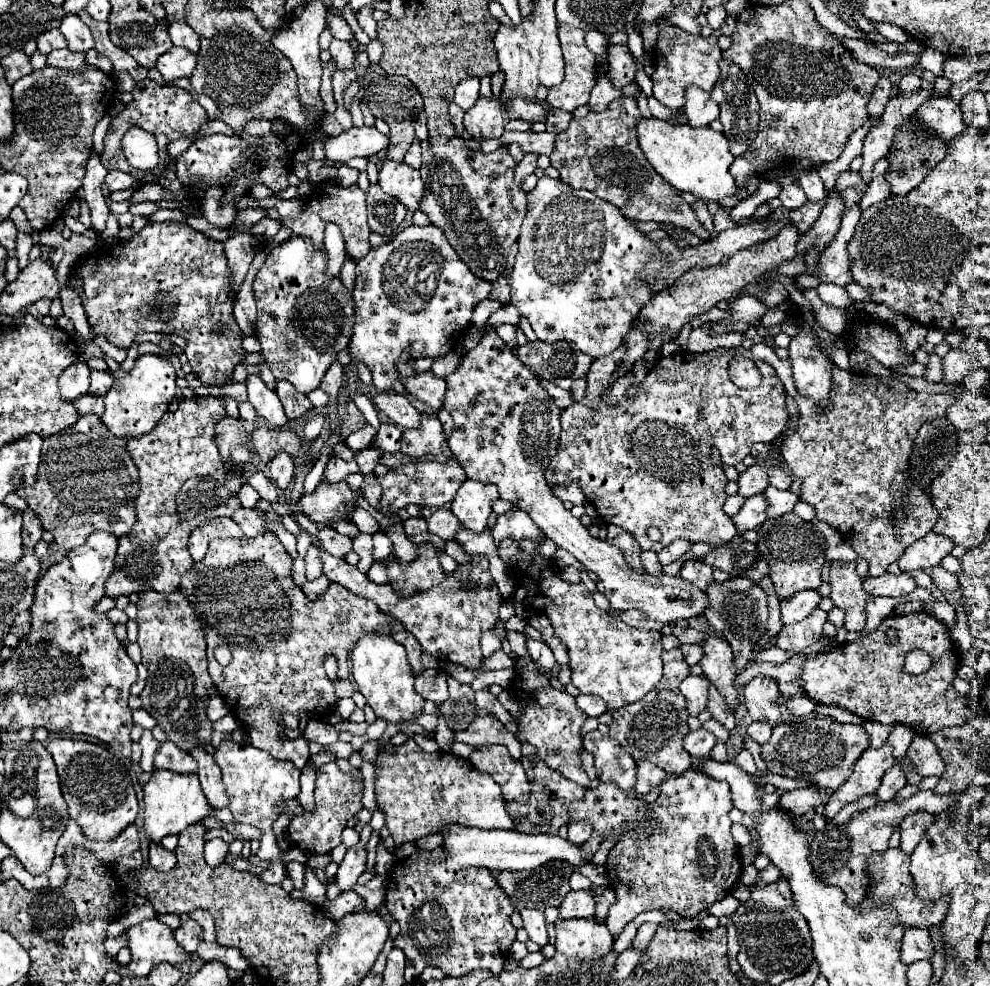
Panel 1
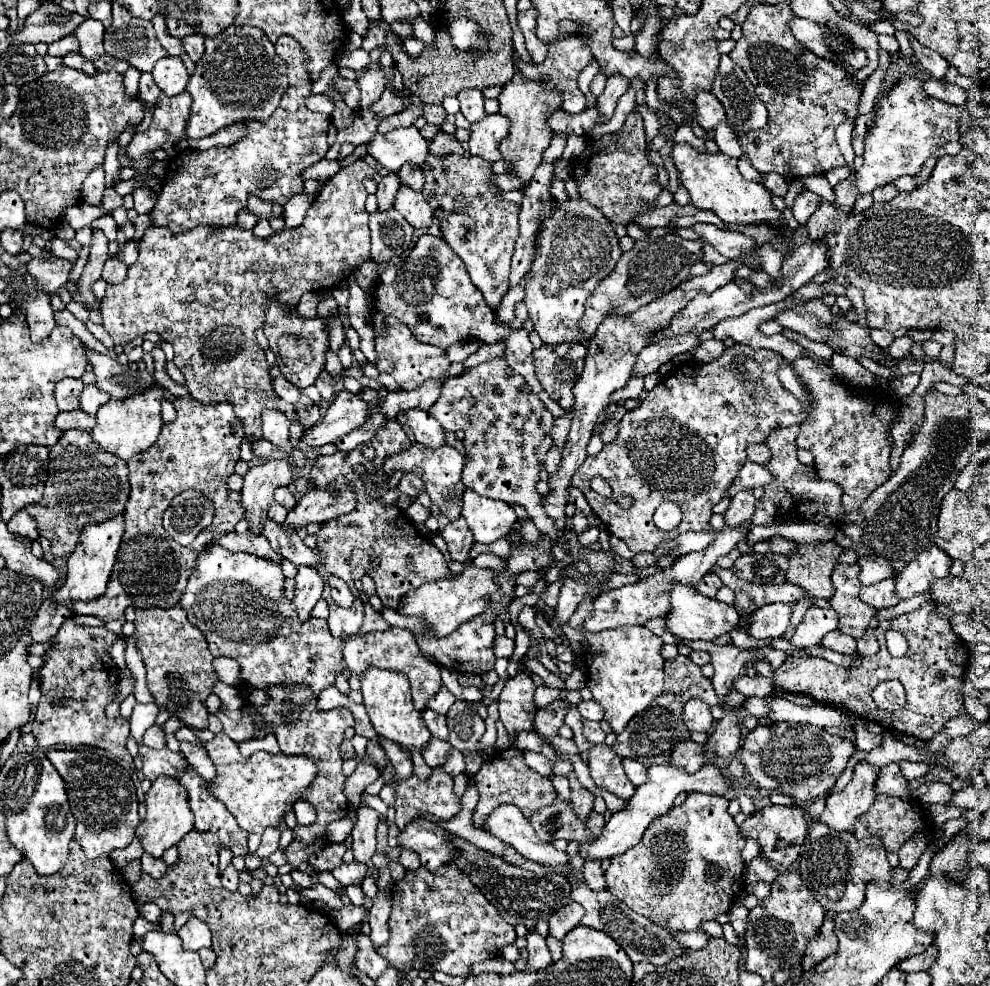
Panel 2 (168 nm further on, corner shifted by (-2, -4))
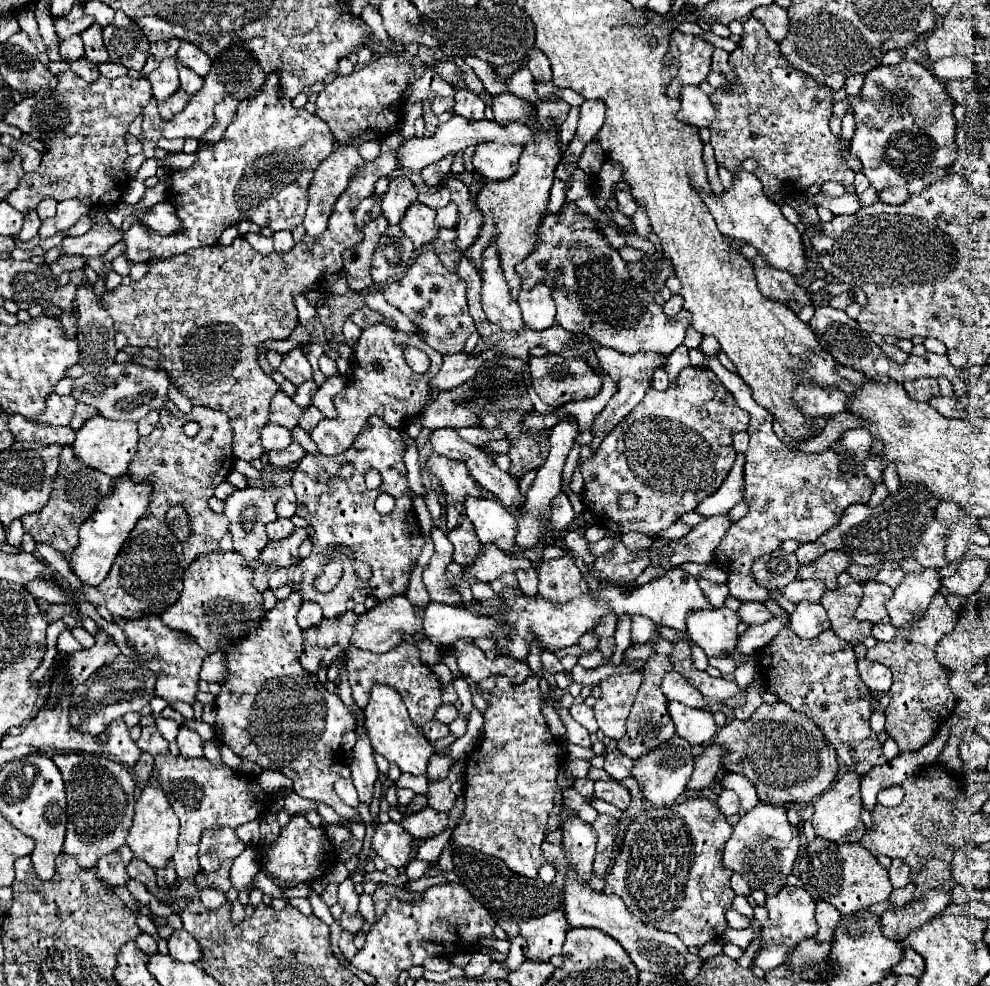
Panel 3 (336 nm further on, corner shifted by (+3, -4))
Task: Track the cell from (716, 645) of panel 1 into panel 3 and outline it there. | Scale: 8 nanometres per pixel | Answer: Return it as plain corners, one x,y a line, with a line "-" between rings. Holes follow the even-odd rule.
710,744
704,748
704,752
700,756
696,756
696,764
694,764
694,774
688,782
688,786
692,790
700,790
706,788
714,782
716,772
722,768
722,756
726,756
726,748
718,746
718,744

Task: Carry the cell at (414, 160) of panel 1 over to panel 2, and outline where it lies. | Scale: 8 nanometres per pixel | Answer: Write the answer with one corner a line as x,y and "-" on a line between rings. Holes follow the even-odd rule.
405,164
399,172
397,172
397,176
399,176
399,184
401,186
409,186
409,188
413,188
413,190
421,190
423,188
423,184
425,184
425,176
423,176
423,172
419,172
419,168
415,168
413,164

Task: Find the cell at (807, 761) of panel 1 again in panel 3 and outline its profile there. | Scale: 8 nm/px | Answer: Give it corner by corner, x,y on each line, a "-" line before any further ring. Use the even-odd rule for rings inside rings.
776,702
772,706
762,704
746,722
732,720
712,742
730,748
724,768
746,776
764,804
812,802
830,788
838,772
836,750
822,740
822,730
786,702

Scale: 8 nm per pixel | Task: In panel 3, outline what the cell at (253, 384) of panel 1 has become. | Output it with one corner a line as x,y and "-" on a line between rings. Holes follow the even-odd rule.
266,424
262,428
262,446
266,452
270,450
284,450
292,442
290,430
278,424

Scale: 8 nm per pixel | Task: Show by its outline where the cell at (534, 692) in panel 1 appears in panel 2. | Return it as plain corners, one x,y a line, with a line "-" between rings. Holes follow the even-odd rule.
571,772
569,776
569,784
571,784
571,806
577,814
577,818
581,822
585,822
593,810
593,796
591,792
587,792
587,788
583,788
575,776
575,772

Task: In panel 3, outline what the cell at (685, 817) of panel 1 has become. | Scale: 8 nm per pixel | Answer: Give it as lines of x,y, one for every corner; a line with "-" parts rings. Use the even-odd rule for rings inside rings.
692,798
666,808
646,808
638,814
622,842
622,850
606,878
606,894
616,894
638,920
676,934
686,946
704,946
716,940
726,926
726,910
732,906
734,890
730,886
732,872
722,864
724,844
732,834
732,826
720,812
716,802
708,798

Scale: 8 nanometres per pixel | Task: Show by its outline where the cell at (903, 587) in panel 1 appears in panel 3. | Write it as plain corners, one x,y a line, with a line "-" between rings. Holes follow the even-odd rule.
874,580
862,584
862,588
864,588
864,596
860,600
860,606
858,606
854,618
856,620
868,620
872,624
888,622
890,618
888,618
888,612
884,608
884,602
892,596
894,590
886,584
874,582

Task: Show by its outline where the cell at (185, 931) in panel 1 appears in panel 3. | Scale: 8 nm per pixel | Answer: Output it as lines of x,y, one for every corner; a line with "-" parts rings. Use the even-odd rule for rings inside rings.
184,928
172,932
168,938
168,952
180,962
198,962
202,958
202,946

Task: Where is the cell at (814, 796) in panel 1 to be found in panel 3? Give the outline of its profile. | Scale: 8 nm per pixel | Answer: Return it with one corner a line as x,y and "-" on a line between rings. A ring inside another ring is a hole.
756,804
734,826
732,836
724,846
724,864
726,868
740,872
742,878
750,884
750,888
760,888
766,894
776,894
784,886
786,876
792,872
798,846
800,846
798,828
788,822
786,808

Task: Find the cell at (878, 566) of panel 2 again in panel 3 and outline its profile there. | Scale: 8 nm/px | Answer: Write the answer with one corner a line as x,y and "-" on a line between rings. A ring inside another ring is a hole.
884,562
882,568
876,572
876,576
872,576
872,580
884,582
884,584
888,584
892,588
896,588
902,578
904,578
904,570
896,562

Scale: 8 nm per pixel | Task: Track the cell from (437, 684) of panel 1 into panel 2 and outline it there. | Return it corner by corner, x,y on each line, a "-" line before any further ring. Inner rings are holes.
443,686
435,696
431,696
431,700
427,702
427,708
437,714
447,714
449,708
453,706
453,702
455,702
455,696

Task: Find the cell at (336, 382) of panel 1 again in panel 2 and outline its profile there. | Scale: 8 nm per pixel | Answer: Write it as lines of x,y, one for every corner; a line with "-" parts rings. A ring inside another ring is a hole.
323,370
323,372
319,374
315,386
319,388
321,398
333,398
333,376
331,376
327,370

